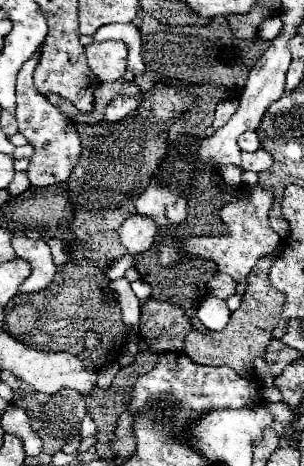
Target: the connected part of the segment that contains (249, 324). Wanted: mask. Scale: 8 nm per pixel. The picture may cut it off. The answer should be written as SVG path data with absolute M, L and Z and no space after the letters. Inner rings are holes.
M280 246L272 254L266 258L260 258L260 262L256 262L256 266L252 268L252 272L246 278L248 286L244 292L244 300L240 304L240 308L232 312L226 328L220 332L208 332L208 334L190 332L184 340L182 352L186 352L196 364L230 366L240 376L256 380L256 374L252 370L252 362L254 362L254 358L264 356L264 350L272 338L272 330L276 328L276 322L280 320L280 310L284 308L284 302L286 302L286 298L268 282L270 264L278 256L280 256Z

